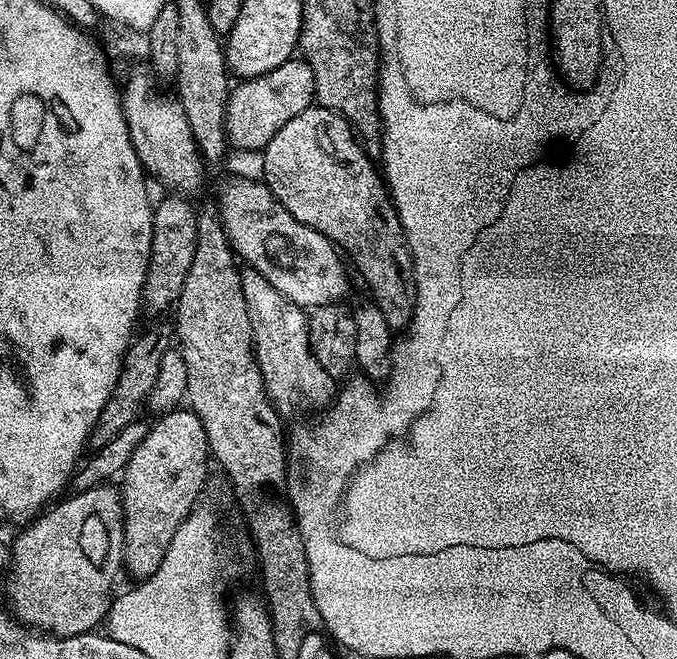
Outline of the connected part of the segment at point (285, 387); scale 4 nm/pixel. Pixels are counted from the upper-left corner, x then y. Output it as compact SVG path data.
M245 267L240 278L265 395L280 414L292 412L295 408L327 409L334 399L334 380L316 361L312 347L308 345L308 316L305 309L274 290L274 286L270 286L270 282L266 282L266 278L262 278L262 274L253 268Z

